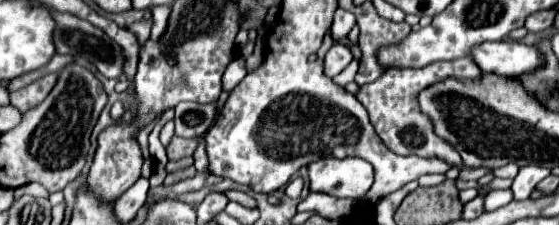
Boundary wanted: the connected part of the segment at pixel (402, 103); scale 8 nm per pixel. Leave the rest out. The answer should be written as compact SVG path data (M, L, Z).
M466 57L430 63L430 67L422 67L422 69L390 69L390 71L384 71L382 79L362 85L354 97L368 109L368 115L370 115L370 121L372 121L376 133L380 135L380 139L392 153L418 155L418 157L438 155L440 159L446 159L450 165L462 167L460 155L454 151L454 147L450 147L450 143L446 139L442 139L434 133L432 119L426 113L422 113L418 107L418 93L448 77L478 79L480 71L478 71L478 67L472 67L470 59L466 59Z

